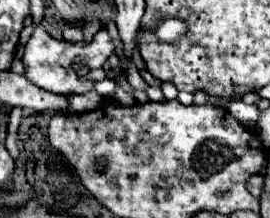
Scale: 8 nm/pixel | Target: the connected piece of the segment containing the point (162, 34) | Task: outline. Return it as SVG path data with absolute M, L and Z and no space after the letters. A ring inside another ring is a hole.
M163 19L155 29L155 37L163 43L173 43L181 39L185 33L187 33L187 23L181 19Z

